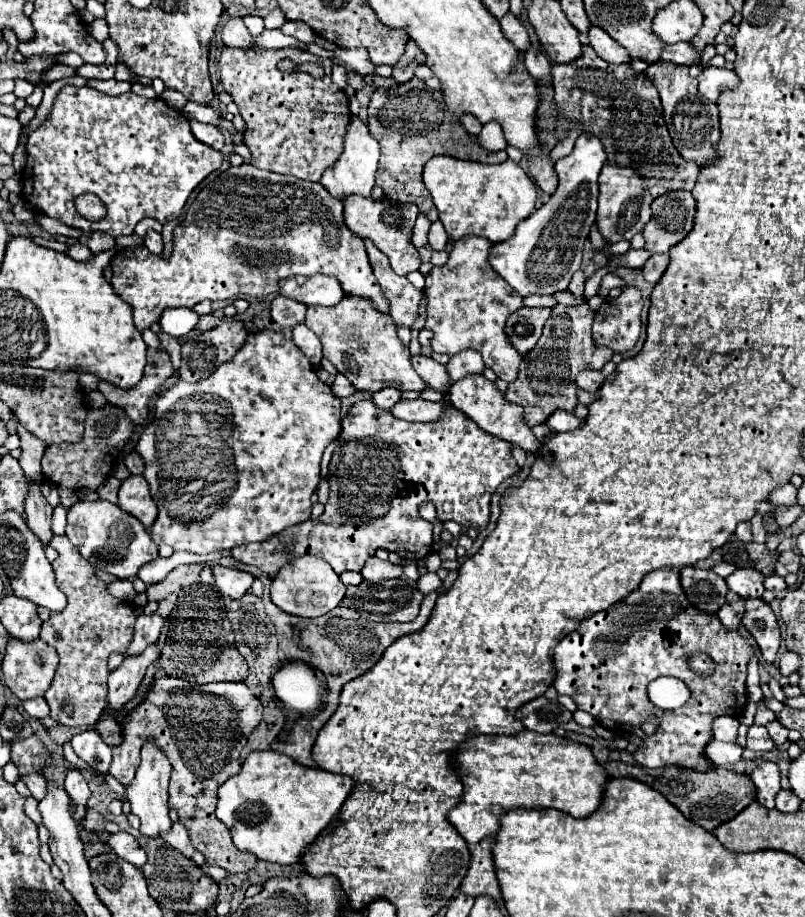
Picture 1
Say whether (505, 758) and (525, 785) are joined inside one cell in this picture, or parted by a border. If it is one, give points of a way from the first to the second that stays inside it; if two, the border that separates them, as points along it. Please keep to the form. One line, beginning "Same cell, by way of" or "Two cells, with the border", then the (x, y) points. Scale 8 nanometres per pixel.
Same cell, by way of (514, 781), (520, 785)

